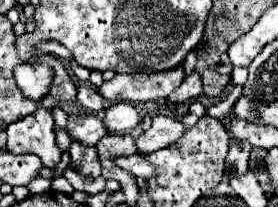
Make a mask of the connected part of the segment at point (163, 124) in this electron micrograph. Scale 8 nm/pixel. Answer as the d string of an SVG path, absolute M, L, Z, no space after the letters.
M156 115L152 121L152 127L136 139L136 149L138 149L138 153L148 155L162 147L176 145L184 133L186 133L186 127L176 117Z

